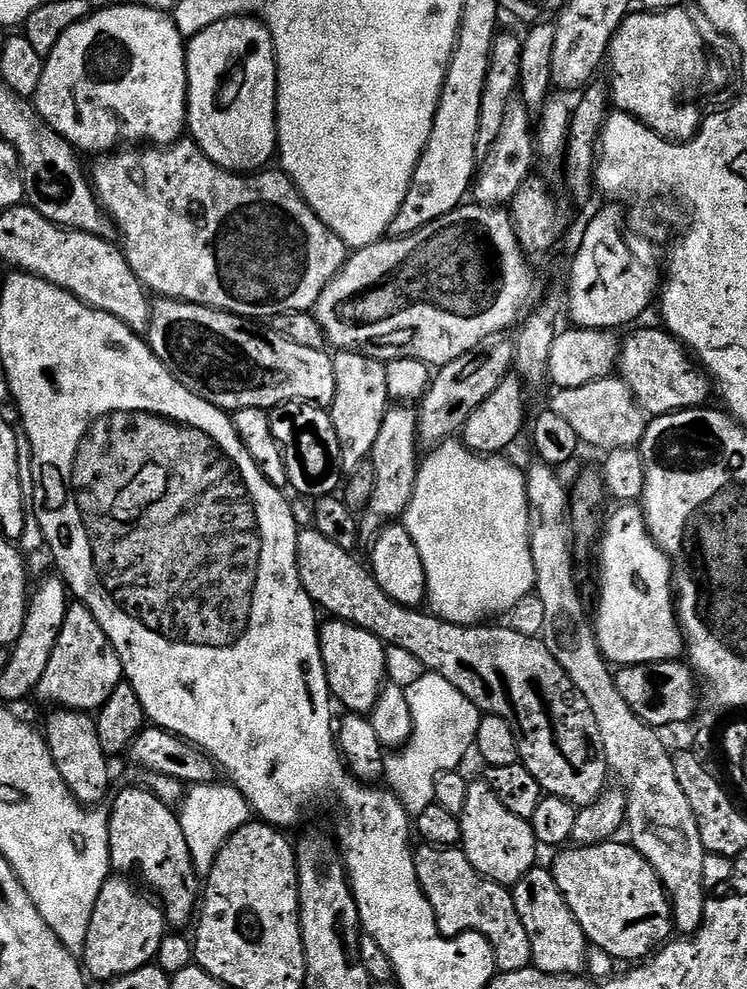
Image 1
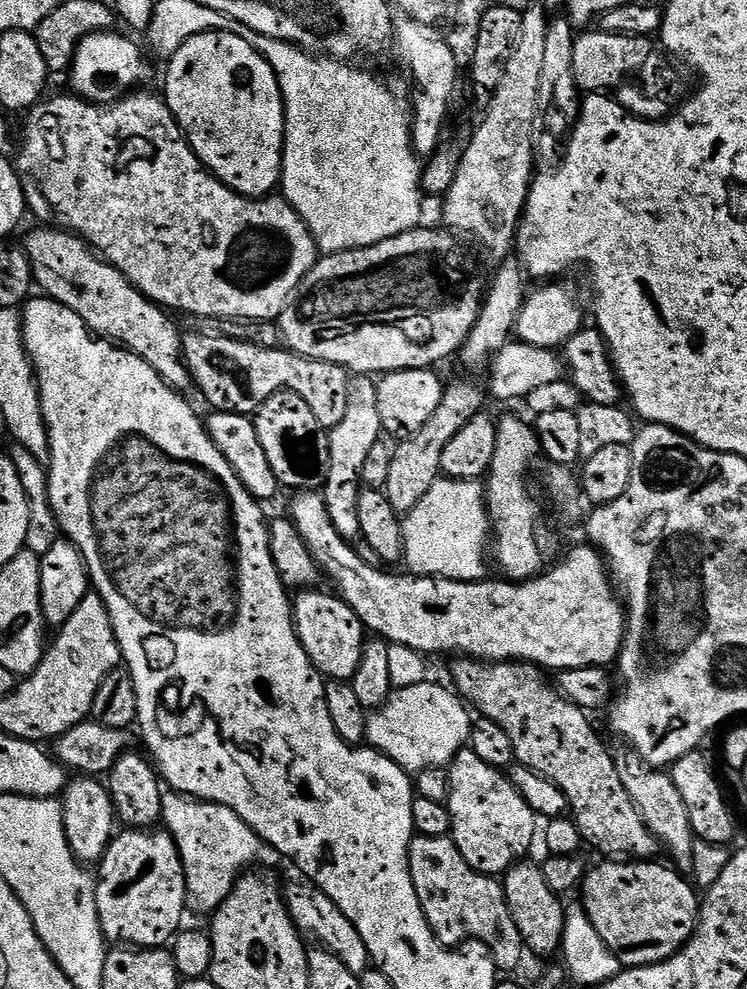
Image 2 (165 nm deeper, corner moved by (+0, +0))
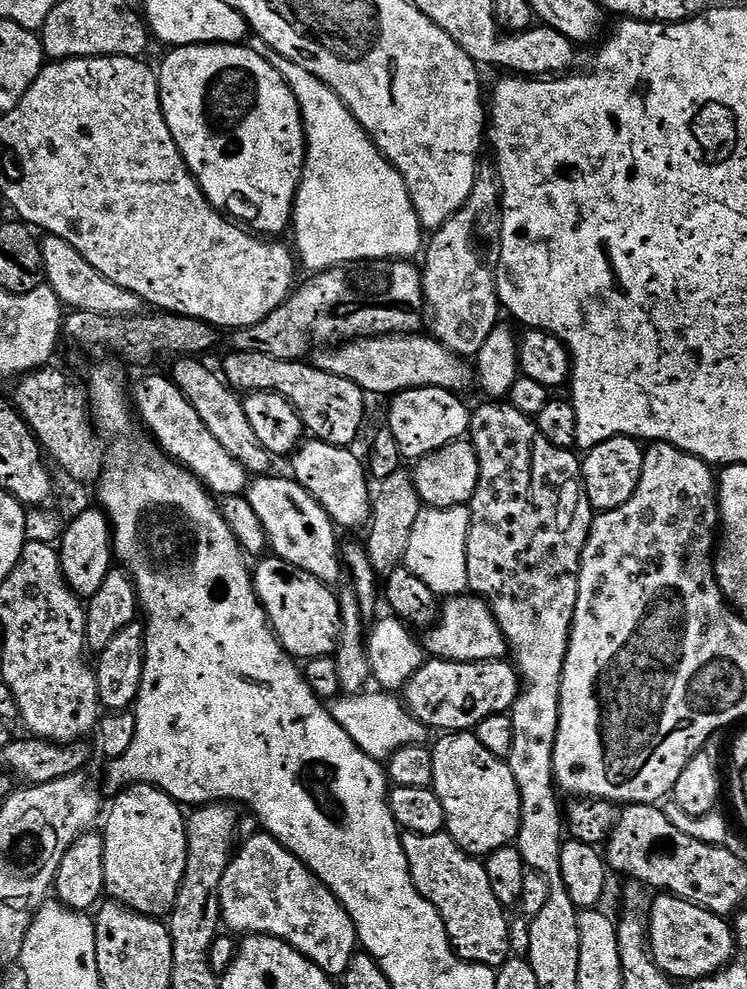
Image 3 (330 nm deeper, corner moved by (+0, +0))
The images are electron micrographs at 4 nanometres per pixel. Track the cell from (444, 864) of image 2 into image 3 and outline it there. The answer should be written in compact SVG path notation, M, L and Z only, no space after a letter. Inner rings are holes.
M447 831L429 836L404 832L400 841L414 886L422 898L426 898L438 910L456 955L472 964L500 969L513 955L512 932L508 929L505 905L494 898L494 889L490 886L490 878L486 878L483 863L463 852Z

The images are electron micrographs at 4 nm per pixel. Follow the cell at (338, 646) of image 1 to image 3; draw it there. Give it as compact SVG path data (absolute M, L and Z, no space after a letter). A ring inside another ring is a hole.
M275 554L257 564L260 565L254 568L256 597L268 615L269 626L289 656L300 662L332 656L339 646L341 626L337 593L332 593L333 589L314 578L314 574L306 574L306 570L290 566L290 562L281 560Z

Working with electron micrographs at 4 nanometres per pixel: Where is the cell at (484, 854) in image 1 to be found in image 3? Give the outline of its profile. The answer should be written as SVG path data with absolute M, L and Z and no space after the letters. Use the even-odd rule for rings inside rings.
M475 731L449 732L439 737L437 744L431 745L434 758L434 778L432 791L438 794L442 810L446 810L446 831L463 852L473 858L486 858L494 850L515 845L520 825L520 799L514 774L510 774L507 759L490 754L482 742L478 742Z

